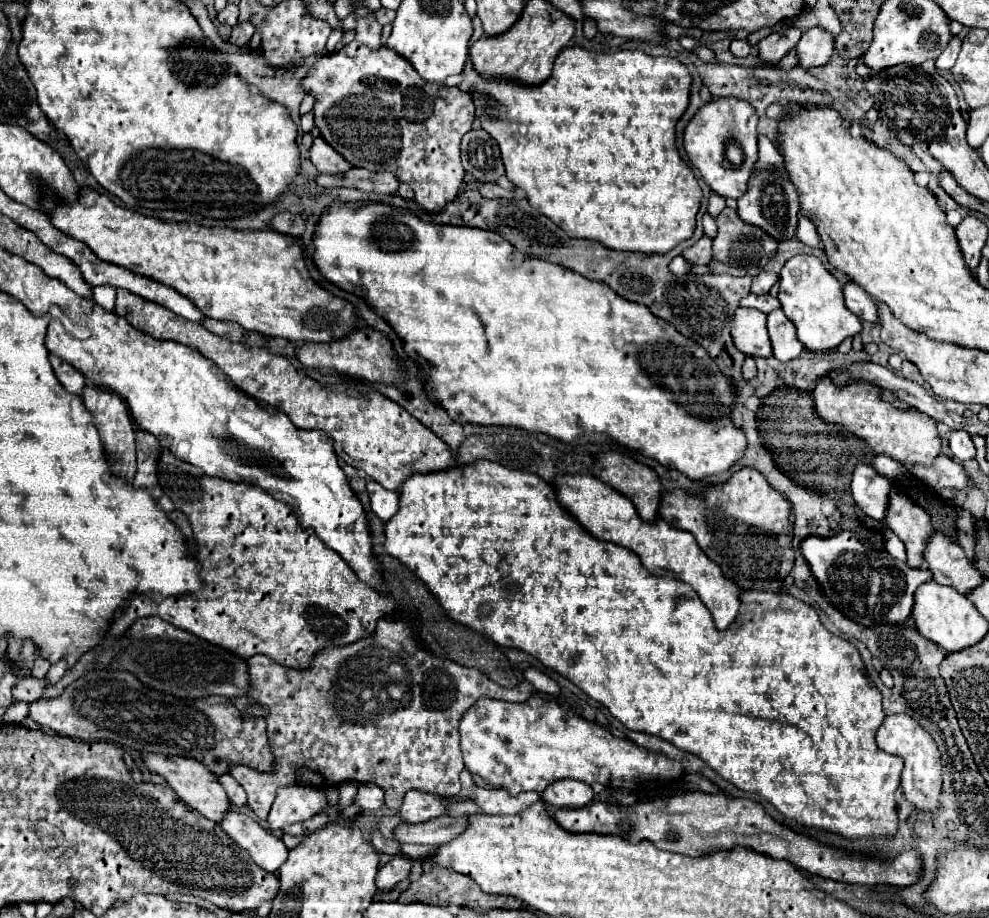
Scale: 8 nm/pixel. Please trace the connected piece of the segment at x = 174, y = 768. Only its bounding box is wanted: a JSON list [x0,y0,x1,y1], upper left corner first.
[141,756,231,822]

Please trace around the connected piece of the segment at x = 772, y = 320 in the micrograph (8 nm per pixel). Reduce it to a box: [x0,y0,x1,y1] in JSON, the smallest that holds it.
[767,310,805,360]

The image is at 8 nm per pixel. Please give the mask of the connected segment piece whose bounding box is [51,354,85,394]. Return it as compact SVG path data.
M51 354L51 366L55 370L55 376L59 378L59 382L73 394L81 394L83 392L83 386L85 386L85 376L75 370L71 364L67 364L65 360L57 358Z

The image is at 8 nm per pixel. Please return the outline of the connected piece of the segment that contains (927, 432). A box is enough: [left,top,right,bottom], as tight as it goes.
[813,376,941,466]

